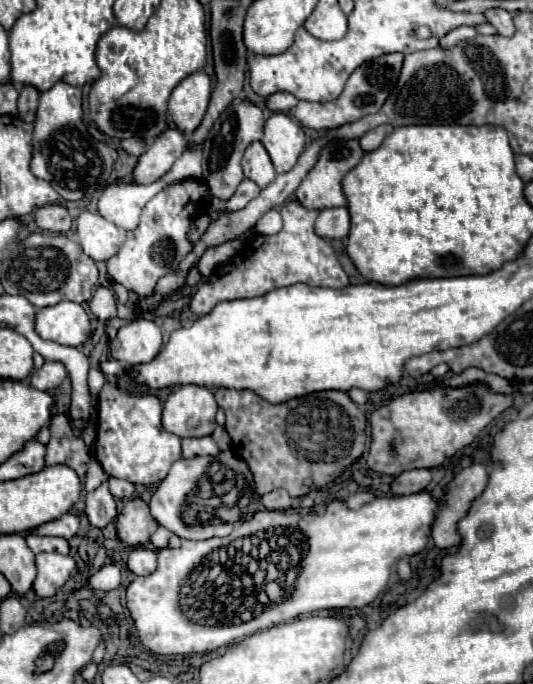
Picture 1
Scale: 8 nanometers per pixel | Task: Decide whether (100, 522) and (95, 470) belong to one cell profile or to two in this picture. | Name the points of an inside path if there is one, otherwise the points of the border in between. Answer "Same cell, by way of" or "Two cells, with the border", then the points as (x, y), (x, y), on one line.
Two cells, with the border (85, 493), (92, 492), (93, 490), (95, 490), (95, 488), (98, 488), (101, 484), (103, 484), (103, 482), (108, 482)

